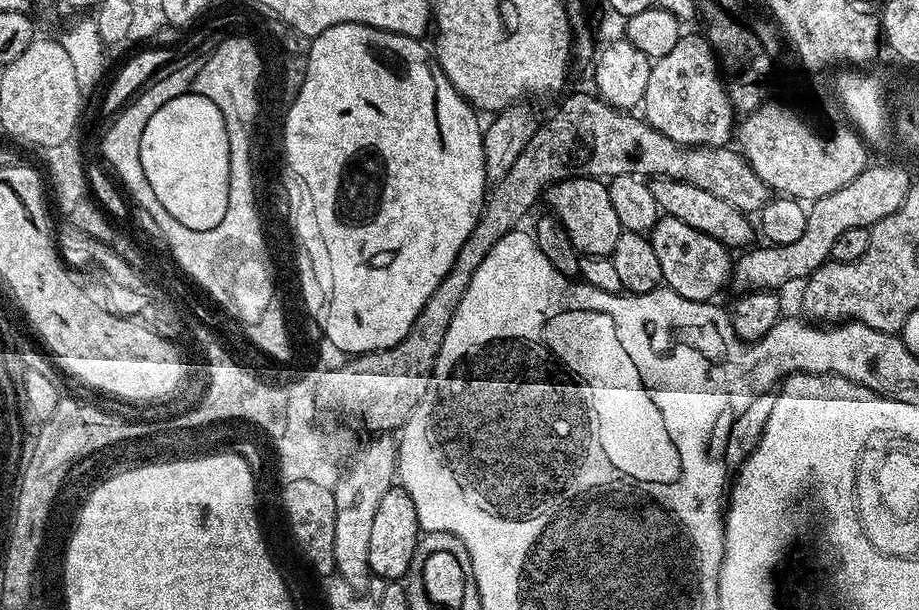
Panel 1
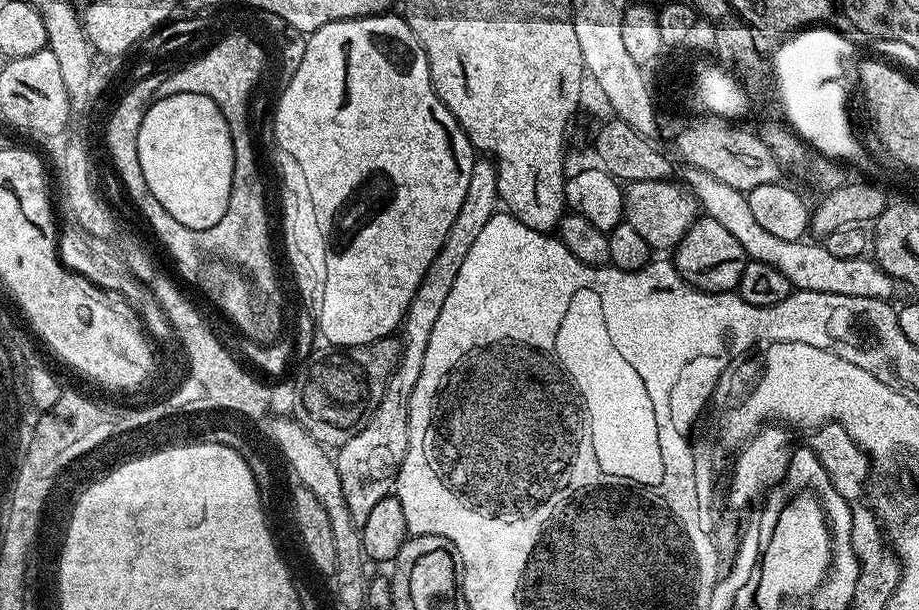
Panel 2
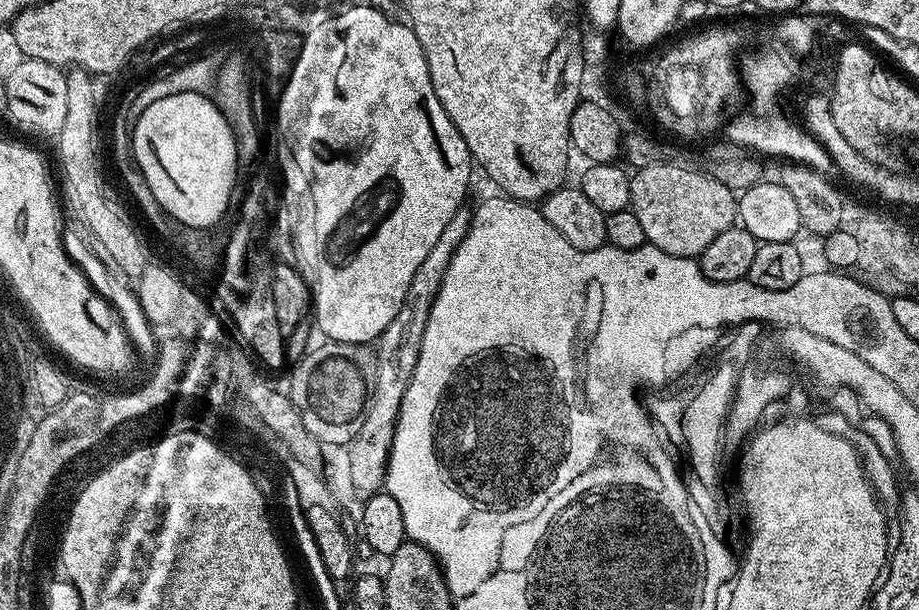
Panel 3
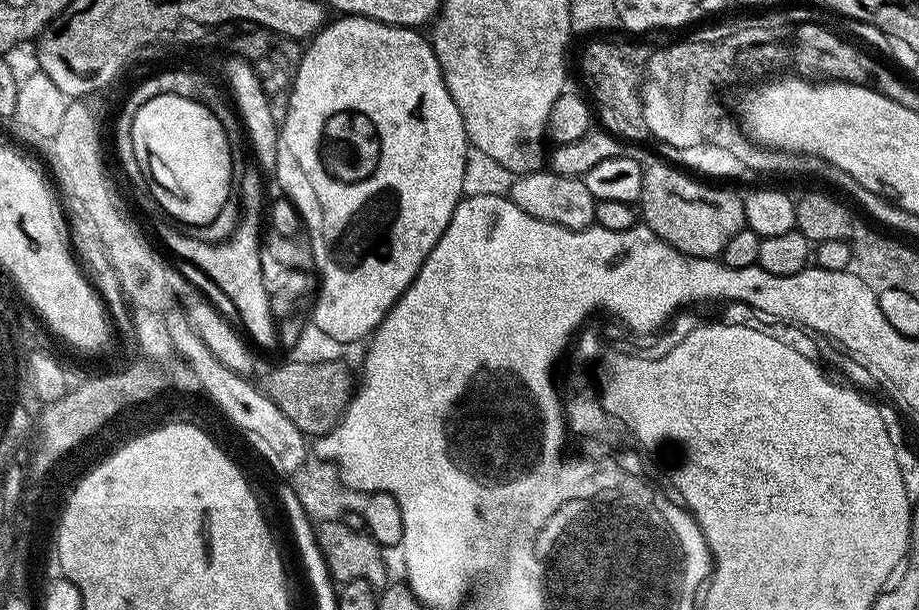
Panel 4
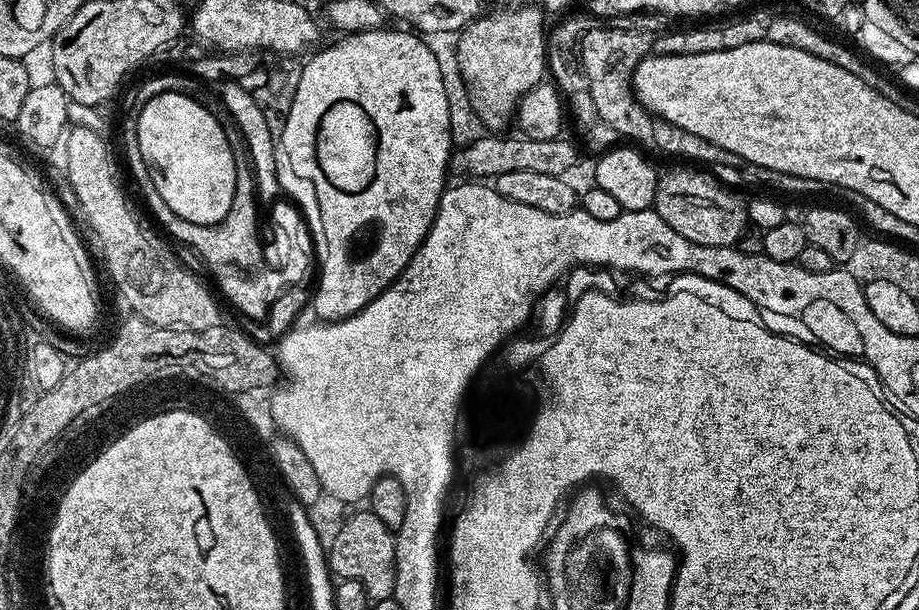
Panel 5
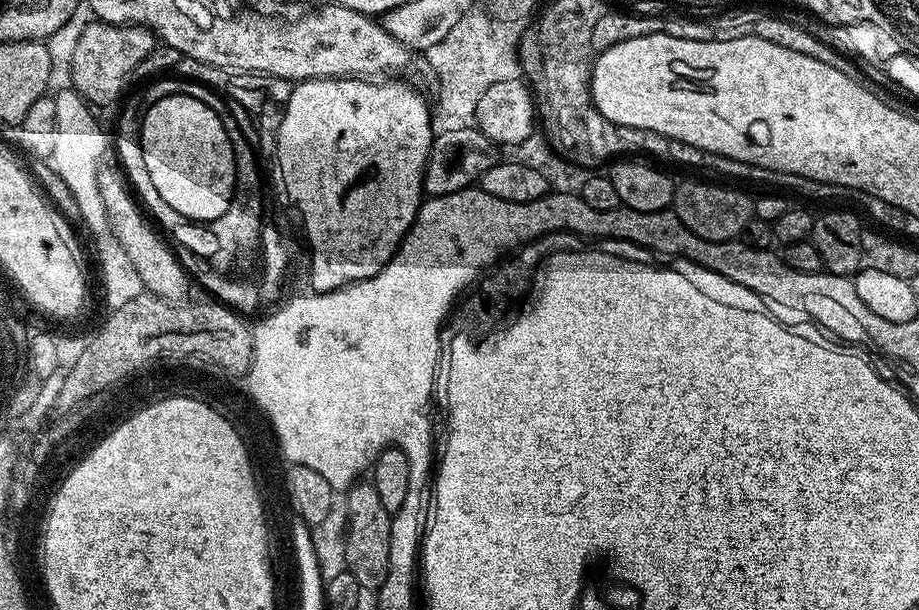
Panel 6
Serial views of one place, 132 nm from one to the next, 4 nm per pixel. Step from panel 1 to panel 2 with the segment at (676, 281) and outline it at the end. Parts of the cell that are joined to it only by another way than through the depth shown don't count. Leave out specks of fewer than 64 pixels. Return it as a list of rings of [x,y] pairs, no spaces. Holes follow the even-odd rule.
[[[709,218],[697,219],[674,249],[674,263],[680,277],[704,292],[731,292],[739,289],[748,261],[749,256],[738,239],[721,223]]]

